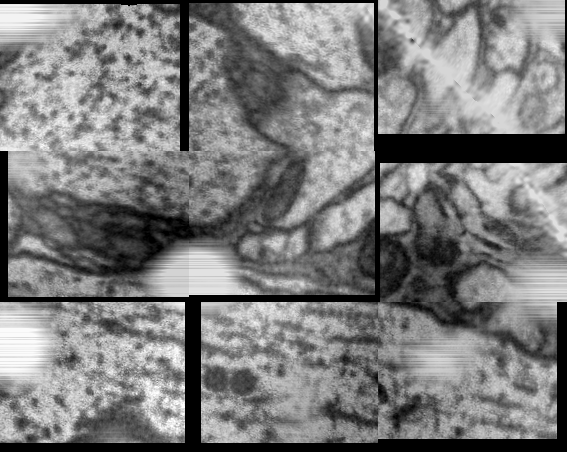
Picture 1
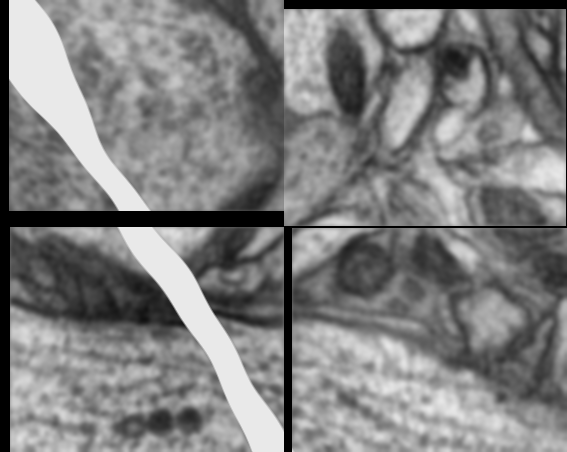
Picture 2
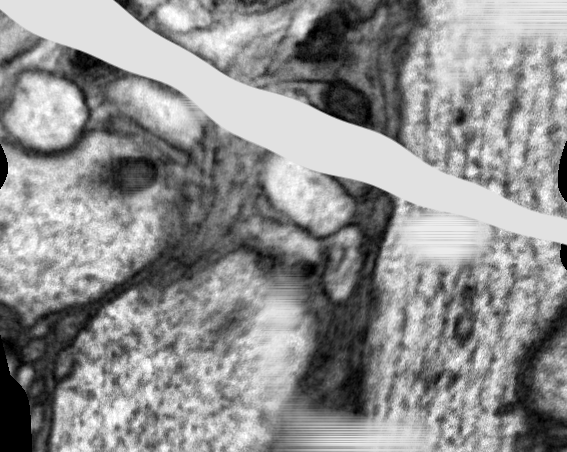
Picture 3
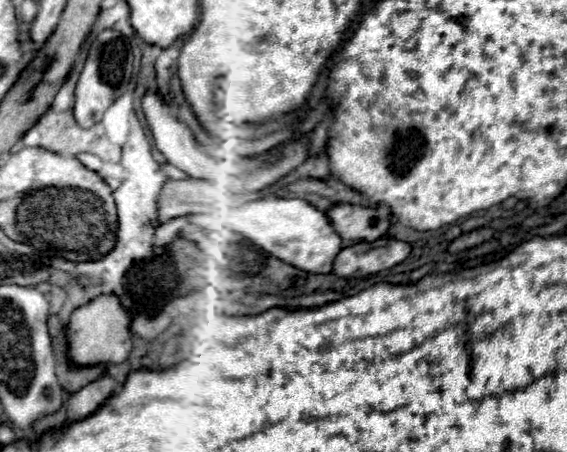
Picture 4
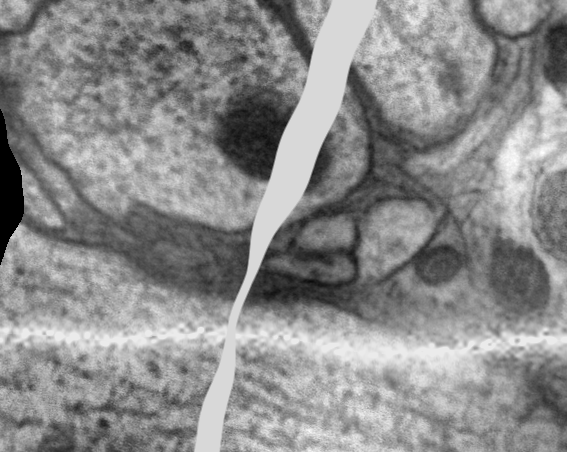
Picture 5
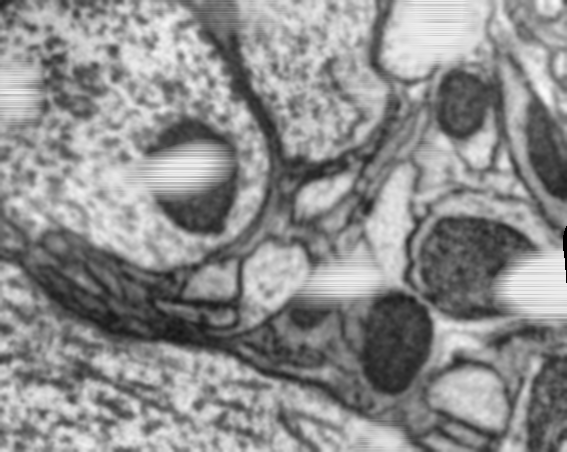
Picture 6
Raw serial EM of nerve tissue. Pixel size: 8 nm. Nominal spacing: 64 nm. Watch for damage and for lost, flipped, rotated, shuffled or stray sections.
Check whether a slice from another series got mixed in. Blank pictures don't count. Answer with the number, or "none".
none

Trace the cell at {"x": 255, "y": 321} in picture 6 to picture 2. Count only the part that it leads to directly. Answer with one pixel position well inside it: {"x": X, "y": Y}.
{"x": 310, "y": 247}

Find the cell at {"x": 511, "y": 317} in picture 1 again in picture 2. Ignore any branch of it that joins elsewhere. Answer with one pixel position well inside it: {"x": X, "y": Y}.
{"x": 508, "y": 372}

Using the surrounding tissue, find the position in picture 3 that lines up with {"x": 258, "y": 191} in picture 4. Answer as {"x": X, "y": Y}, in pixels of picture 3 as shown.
{"x": 255, "y": 186}

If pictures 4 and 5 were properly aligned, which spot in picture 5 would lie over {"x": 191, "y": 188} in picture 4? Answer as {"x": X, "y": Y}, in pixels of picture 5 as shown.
{"x": 474, "y": 163}

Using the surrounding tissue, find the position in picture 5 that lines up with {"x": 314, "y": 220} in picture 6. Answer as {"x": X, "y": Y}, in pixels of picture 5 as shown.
{"x": 427, "y": 190}

